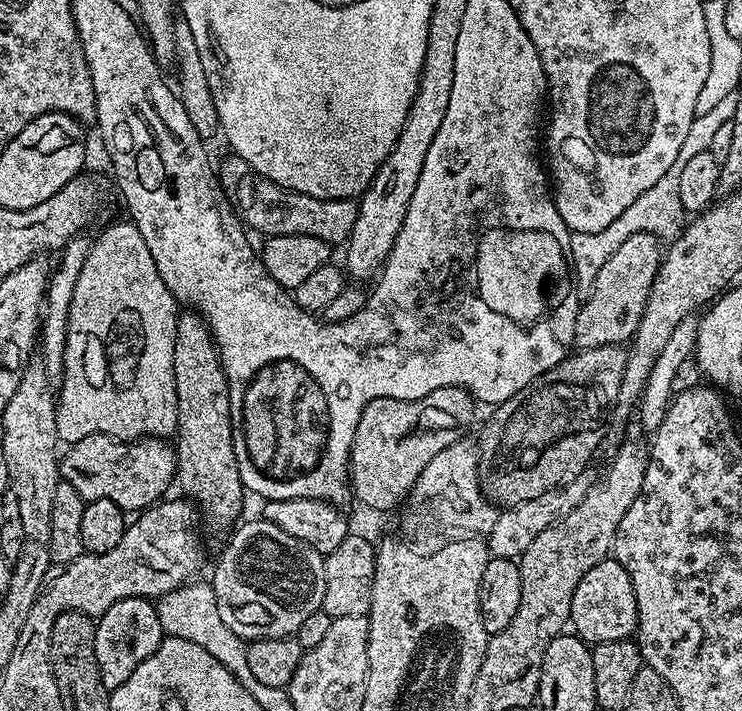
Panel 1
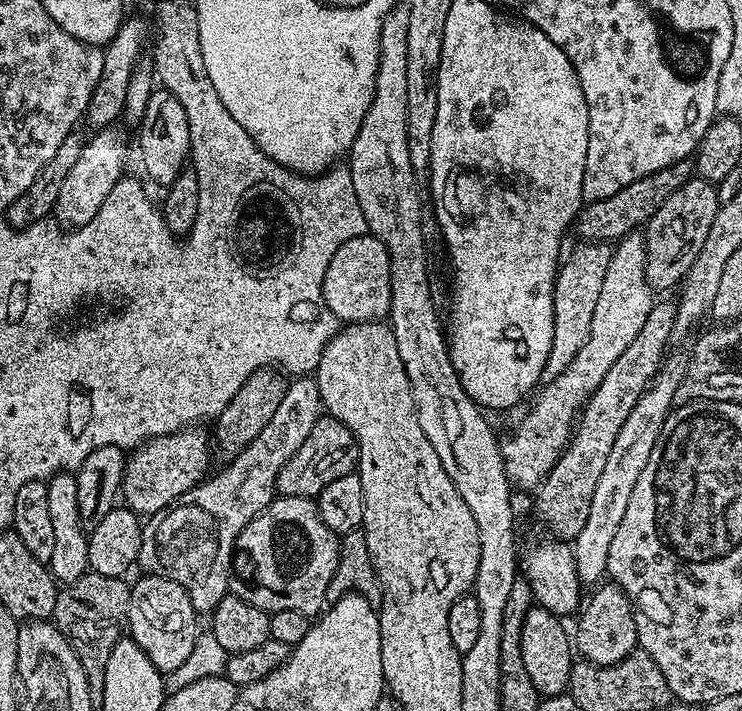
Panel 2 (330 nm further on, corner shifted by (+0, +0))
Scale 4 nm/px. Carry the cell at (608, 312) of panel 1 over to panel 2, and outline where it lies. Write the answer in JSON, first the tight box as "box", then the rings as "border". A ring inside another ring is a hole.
{"box":[642,178,722,289],"border":[[[693,178],[685,182],[682,190],[670,194],[666,202],[648,220],[642,235],[646,246],[646,278],[653,289],[675,289],[684,279],[684,275],[694,266],[694,258],[714,226],[714,218],[722,203],[722,196],[716,193],[717,185],[710,180]]]}

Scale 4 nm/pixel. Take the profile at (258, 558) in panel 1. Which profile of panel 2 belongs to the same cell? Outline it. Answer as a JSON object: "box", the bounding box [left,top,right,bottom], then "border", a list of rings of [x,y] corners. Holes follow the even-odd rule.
{"box":[231,495,340,618],"border":[[[277,495],[238,534],[232,553],[231,591],[263,612],[302,610],[312,618],[325,607],[340,542],[316,513],[315,499]]]}

